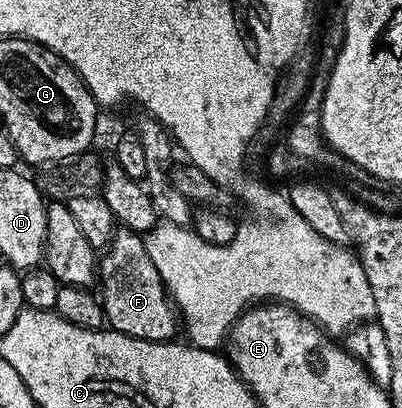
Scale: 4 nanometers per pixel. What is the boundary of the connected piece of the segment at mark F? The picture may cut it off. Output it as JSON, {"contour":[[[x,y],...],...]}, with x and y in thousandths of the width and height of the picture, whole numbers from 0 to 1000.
{"contour":[[[299,564],[279,581],[244,637],[244,723],[266,801],[281,814],[373,838],[425,836],[443,814],[443,767],[383,642],[373,642],[351,571]]]}

